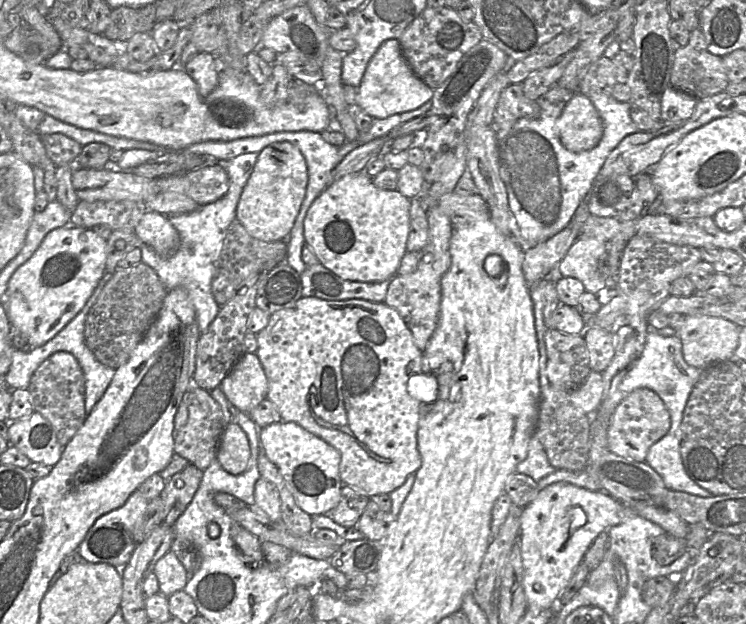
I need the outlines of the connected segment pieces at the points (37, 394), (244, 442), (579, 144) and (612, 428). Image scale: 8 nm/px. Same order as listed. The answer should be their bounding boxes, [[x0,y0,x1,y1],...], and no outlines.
[[28,351,85,447],[216,423,251,475],[557,93,603,153],[607,388,670,461]]

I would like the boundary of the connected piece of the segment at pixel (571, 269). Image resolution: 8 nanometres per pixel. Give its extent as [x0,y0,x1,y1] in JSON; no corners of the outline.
[558,236,612,296]

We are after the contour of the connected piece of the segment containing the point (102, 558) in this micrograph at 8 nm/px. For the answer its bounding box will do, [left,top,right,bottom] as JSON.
[77,491,148,568]

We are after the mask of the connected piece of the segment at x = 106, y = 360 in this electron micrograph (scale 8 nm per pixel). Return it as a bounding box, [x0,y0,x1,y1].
[85,263,167,369]

